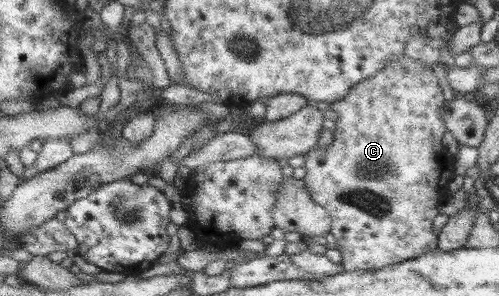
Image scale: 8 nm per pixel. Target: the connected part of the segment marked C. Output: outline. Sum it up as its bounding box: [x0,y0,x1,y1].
[303,55,453,271]

